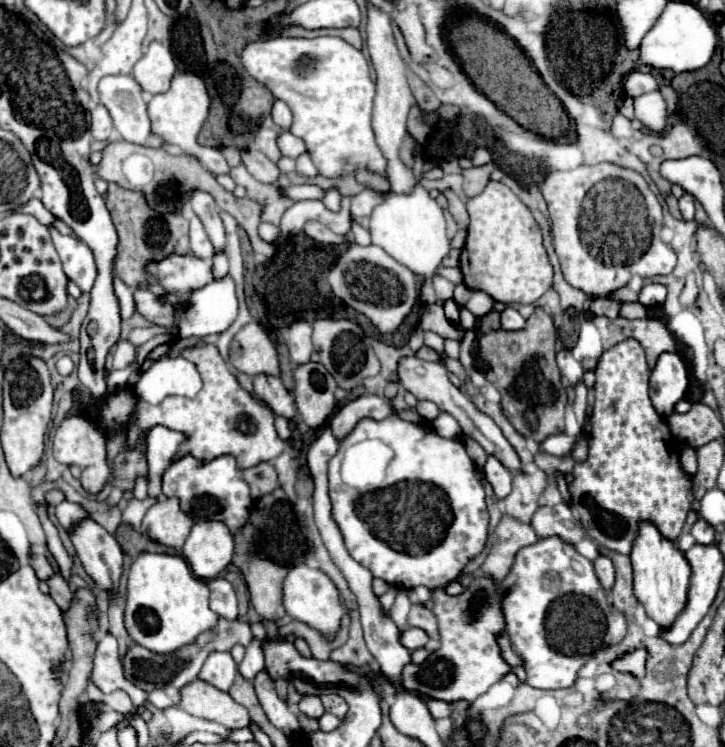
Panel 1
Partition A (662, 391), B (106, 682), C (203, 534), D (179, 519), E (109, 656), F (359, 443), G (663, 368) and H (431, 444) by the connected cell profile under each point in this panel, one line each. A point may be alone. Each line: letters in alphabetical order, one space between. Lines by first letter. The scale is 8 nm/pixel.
A G
B E
C
D
F H

